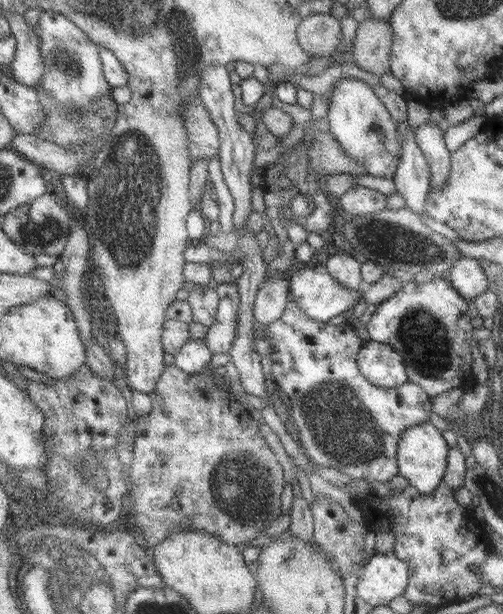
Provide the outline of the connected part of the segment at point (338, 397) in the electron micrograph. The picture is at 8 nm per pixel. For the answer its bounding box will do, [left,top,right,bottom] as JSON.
[264,296,433,482]

